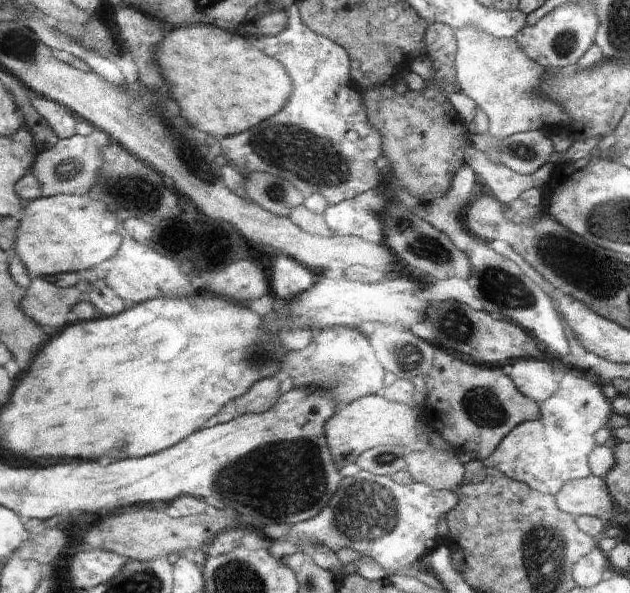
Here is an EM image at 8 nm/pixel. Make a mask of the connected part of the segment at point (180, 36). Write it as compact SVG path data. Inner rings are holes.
M199 25L199 27L175 29L159 45L157 57L159 57L159 65L163 69L165 79L173 83L173 95L179 97L185 117L209 135L229 137L229 135L251 129L253 125L275 115L285 105L287 97L293 91L291 79L279 61L275 61L273 57L267 57L259 49L251 47L247 43L247 39L243 39L241 35L221 31L219 27Z

